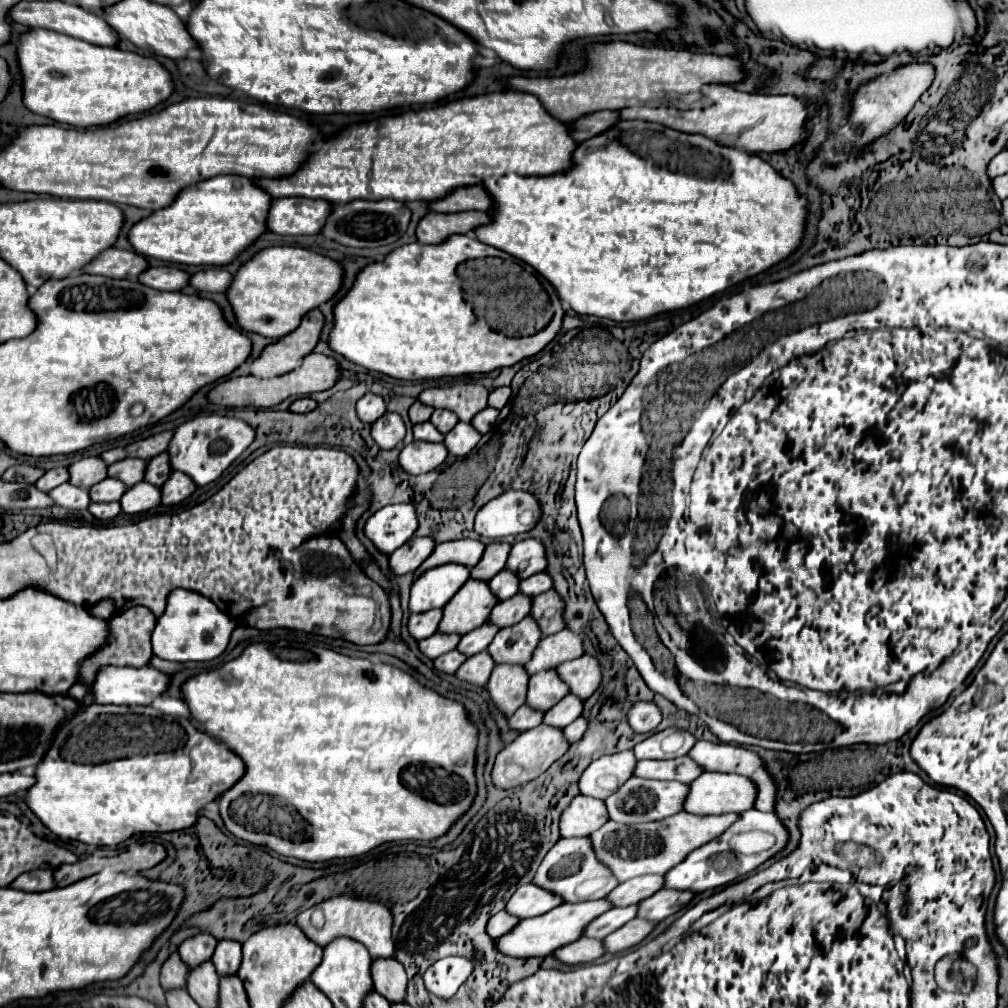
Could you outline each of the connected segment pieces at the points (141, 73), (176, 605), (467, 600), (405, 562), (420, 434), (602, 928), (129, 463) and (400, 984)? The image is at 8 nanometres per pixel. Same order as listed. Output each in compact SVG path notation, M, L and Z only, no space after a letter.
M30 30L18 46L24 76L24 104L56 122L88 128L114 124L124 116L142 114L168 100L174 92L170 72L152 56L82 42L54 30Z
M176 588L168 596L166 612L156 622L152 634L152 650L154 656L170 662L208 662L226 650L234 628L236 622L220 612L218 606L206 596Z
M470 578L460 588L460 592L444 606L444 618L438 632L468 634L470 630L482 626L488 620L496 604L498 598L490 594L488 582Z
M410 538L404 546L400 546L394 554L390 554L390 568L394 574L402 576L408 572L414 572L432 552L434 552L434 538Z
M430 422L416 424L414 426L414 438L416 440L424 440L424 442L442 442L444 440L444 436Z
M626 906L626 908L612 908L610 912L598 916L596 920L592 920L584 932L584 936L590 938L606 938L608 934L612 934L614 930L622 928L624 924L628 924L630 920L634 920L638 914L638 906Z
M124 458L124 460L108 466L108 474L112 478L122 480L126 486L142 482L144 472L146 472L146 460L142 460L142 458Z
M374 960L372 978L376 992L384 996L388 1002L392 1004L406 1002L408 976L402 964L398 964L398 960Z

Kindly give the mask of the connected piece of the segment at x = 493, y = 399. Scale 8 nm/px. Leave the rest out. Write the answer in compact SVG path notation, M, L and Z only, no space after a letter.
M496 388L494 392L490 392L490 396L488 396L488 404L492 406L492 408L496 408L496 410L502 410L506 404L508 404L508 400L510 400L510 388Z

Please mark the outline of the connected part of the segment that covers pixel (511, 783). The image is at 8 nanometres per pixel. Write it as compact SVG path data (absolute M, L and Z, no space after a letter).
M540 724L538 728L522 732L514 742L510 742L498 756L492 768L492 780L500 788L514 788L520 784L526 784L528 780L538 778L542 772L546 772L556 760L560 760L566 750L570 748L570 742L564 738L560 728Z

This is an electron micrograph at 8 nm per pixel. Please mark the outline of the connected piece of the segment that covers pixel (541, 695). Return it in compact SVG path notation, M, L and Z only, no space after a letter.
M550 668L546 672L530 676L526 704L532 706L532 708L538 708L542 712L546 712L554 704L558 704L568 692L570 692L570 688L566 688L566 684L558 676L558 672L554 668Z

